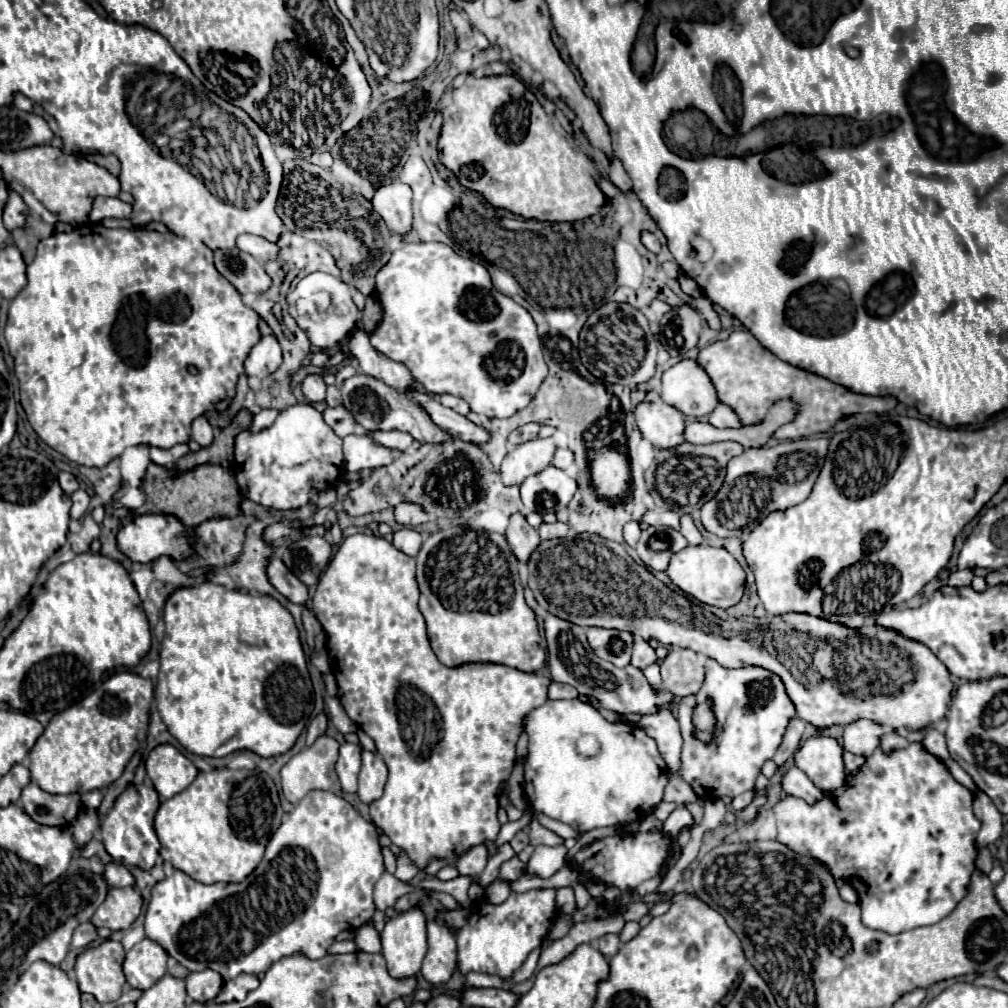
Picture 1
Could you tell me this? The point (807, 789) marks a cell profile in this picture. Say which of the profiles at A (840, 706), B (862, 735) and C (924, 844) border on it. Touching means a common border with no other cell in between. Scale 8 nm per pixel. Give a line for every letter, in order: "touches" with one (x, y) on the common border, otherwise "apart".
A: apart
B: apart
C: touches (805, 800)

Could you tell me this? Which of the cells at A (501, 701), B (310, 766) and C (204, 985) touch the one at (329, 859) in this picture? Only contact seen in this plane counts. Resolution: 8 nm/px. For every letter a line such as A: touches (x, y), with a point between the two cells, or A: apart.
A: touches (375, 826)
B: touches (310, 791)
C: touches (211, 969)

